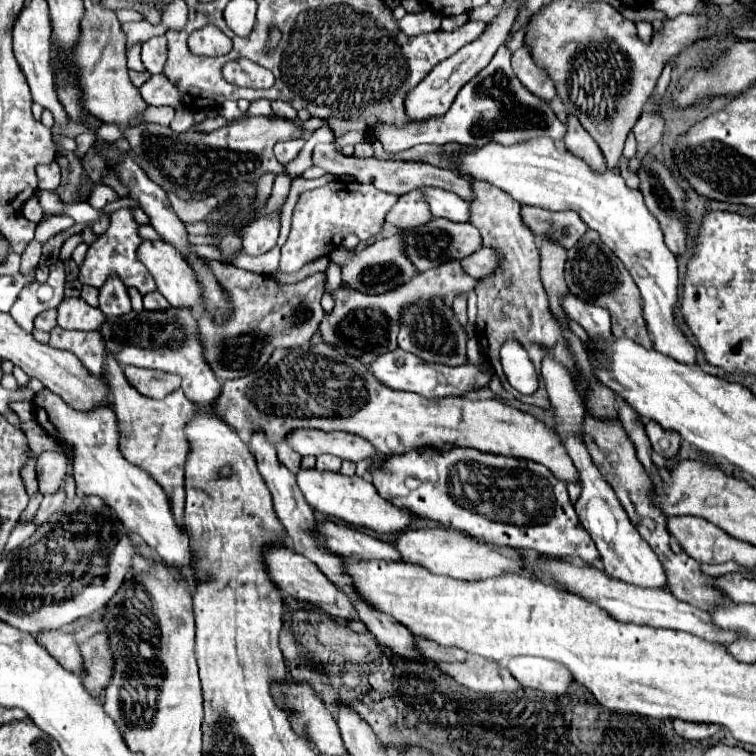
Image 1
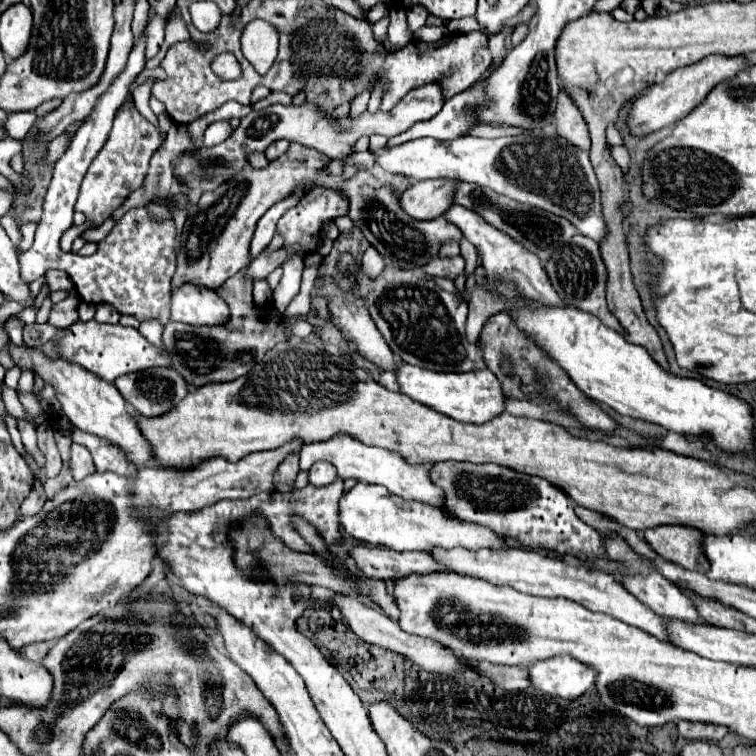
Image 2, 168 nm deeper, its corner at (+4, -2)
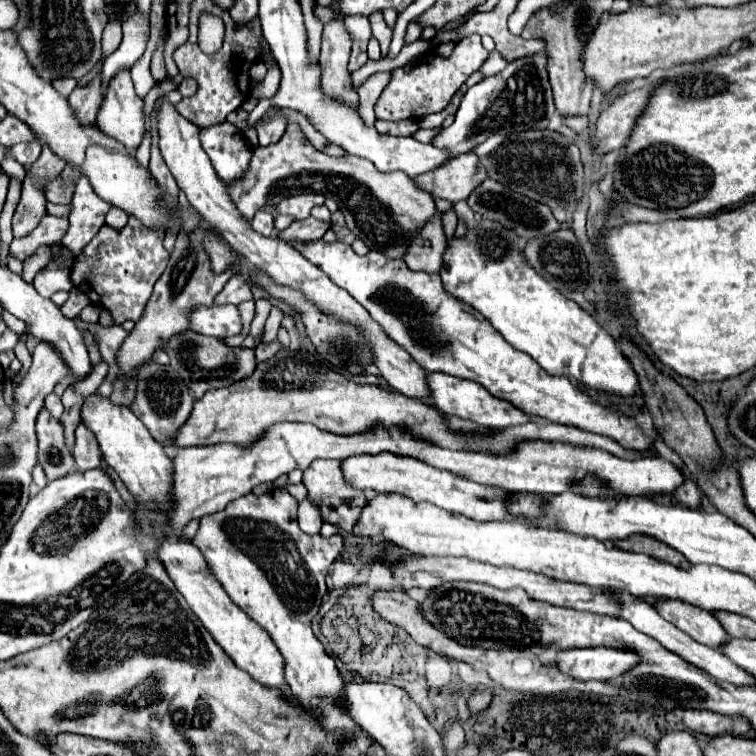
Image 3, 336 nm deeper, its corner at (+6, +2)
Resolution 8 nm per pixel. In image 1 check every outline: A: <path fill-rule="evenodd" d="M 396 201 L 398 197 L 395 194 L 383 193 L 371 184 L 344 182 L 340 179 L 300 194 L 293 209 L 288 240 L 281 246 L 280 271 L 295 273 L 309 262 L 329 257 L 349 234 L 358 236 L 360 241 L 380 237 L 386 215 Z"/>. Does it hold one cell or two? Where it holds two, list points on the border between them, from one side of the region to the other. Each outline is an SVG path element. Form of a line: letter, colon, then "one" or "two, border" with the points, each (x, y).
A: one

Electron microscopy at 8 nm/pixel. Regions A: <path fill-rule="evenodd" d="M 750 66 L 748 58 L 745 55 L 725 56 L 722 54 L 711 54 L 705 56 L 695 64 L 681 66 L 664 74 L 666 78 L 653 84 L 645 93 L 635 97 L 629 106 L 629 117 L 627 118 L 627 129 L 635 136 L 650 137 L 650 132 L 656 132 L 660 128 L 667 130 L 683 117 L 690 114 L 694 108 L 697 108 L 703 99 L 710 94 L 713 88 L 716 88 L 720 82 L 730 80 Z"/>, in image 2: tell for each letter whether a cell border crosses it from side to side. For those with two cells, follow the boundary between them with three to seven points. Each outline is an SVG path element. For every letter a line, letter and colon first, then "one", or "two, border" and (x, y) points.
A: one

